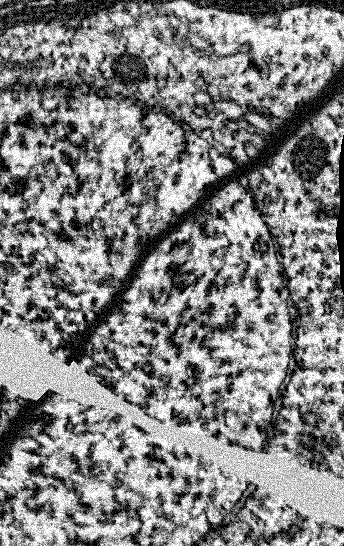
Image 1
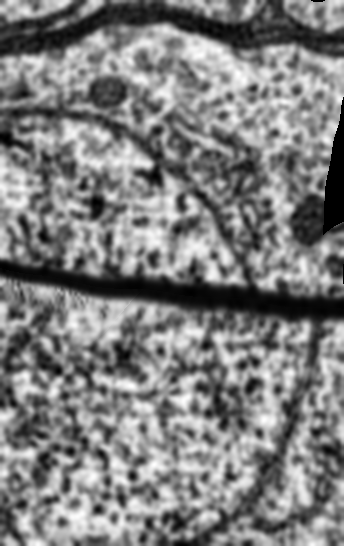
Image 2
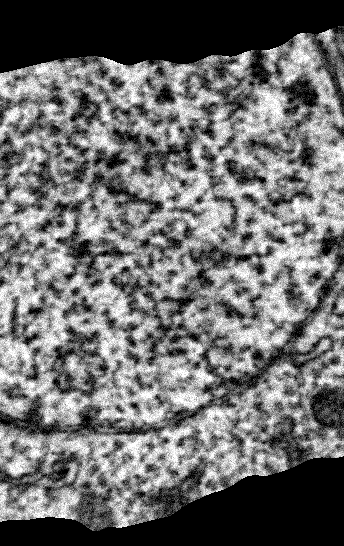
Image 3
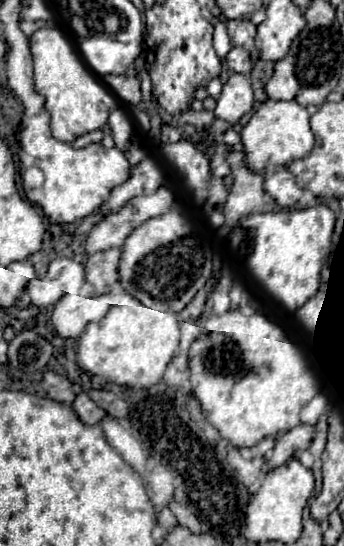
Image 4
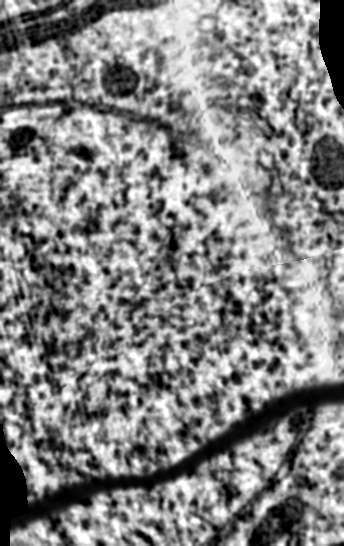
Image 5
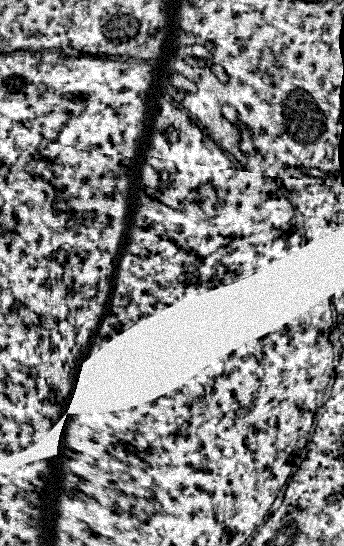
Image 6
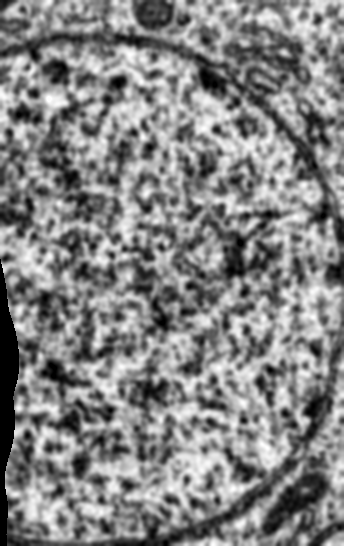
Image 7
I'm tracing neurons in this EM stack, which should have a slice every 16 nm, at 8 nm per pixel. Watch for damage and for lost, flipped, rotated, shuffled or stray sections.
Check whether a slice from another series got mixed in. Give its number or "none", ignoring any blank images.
4

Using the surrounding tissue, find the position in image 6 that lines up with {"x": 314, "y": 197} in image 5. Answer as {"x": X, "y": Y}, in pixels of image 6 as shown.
{"x": 288, "y": 154}

